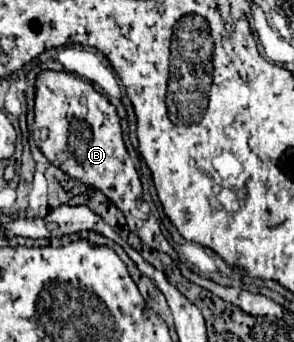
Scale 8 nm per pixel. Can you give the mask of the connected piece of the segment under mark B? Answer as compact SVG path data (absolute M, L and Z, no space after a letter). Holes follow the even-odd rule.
M41 70L35 78L35 126L33 126L33 138L35 144L41 148L45 158L59 166L69 176L95 186L101 190L127 218L127 226L133 234L137 234L147 246L153 250L169 254L181 268L183 276L191 282L199 284L201 288L211 290L219 298L239 306L247 314L253 316L267 316L273 308L273 300L263 294L251 294L243 288L231 288L231 286L219 286L213 280L201 278L193 274L177 256L177 252L169 246L165 240L159 224L147 224L149 220L149 206L143 202L141 196L141 180L139 174L127 154L123 132L121 132L121 118L117 114L117 108L99 94L89 82L69 74L69 72L55 72L55 70ZM69 130L71 130L71 144L69 144Z

